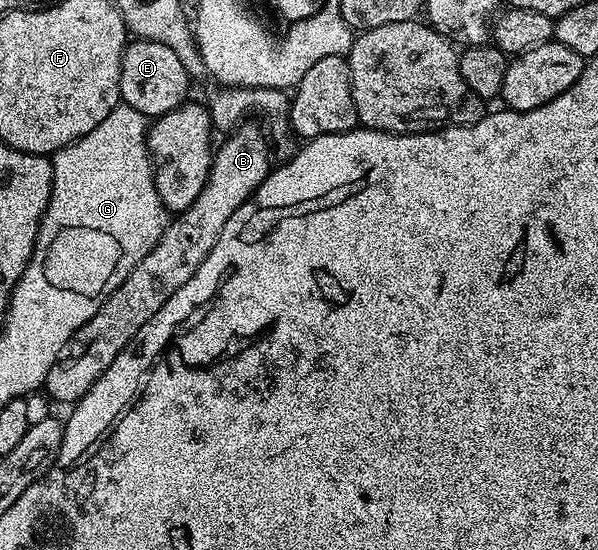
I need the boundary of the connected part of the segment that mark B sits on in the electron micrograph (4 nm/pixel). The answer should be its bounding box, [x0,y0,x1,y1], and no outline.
[44,131,272,407]

